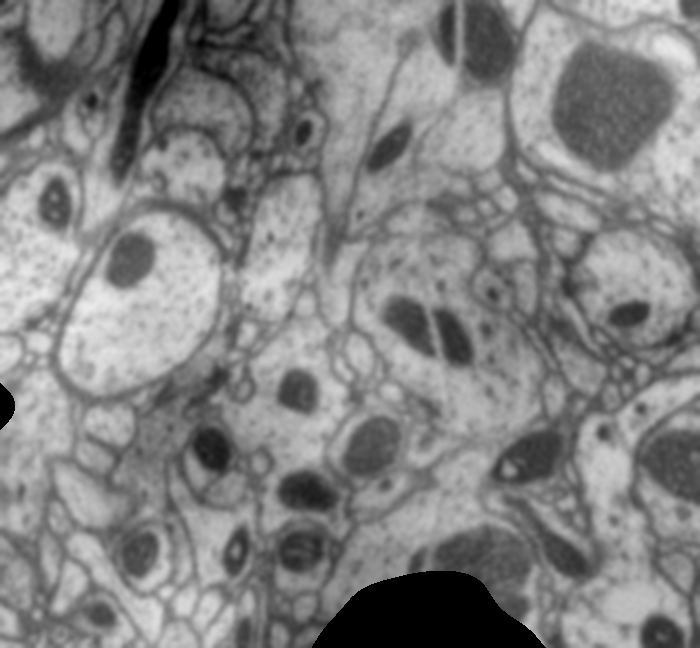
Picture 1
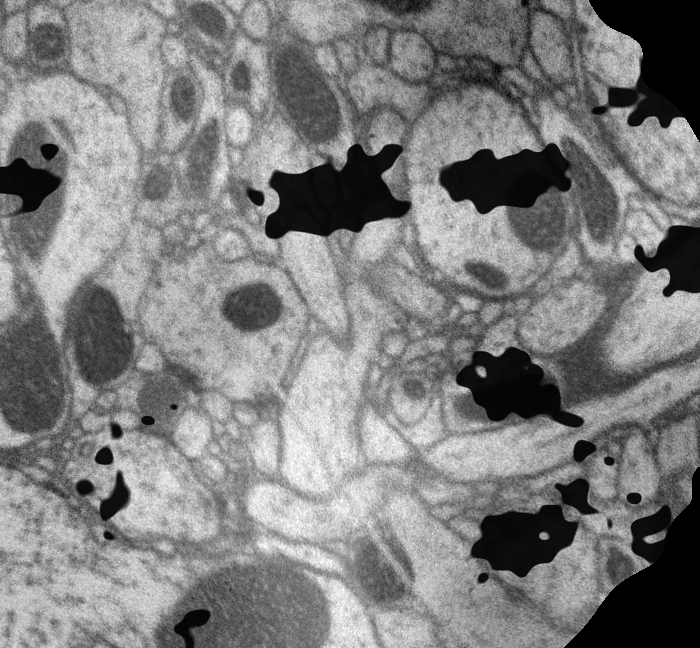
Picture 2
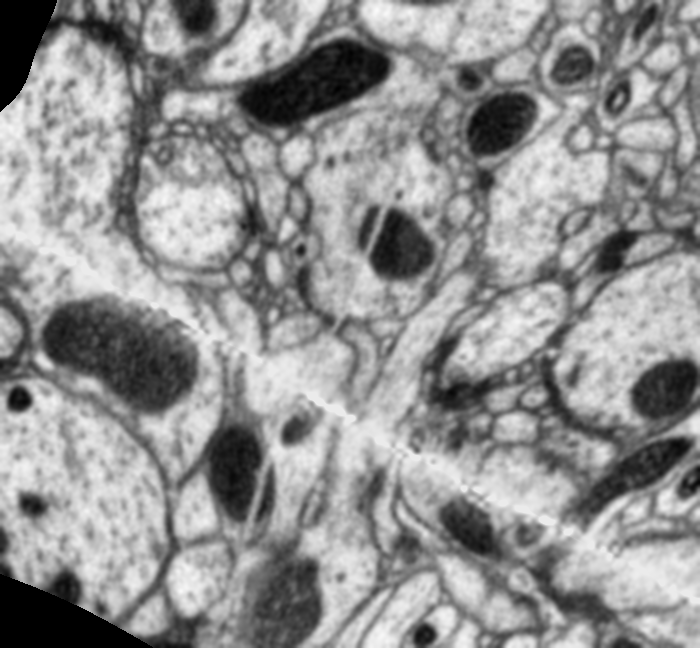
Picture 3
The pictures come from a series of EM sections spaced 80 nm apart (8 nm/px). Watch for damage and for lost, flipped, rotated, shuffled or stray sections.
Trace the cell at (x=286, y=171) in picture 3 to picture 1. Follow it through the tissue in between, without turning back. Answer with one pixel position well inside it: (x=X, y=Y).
(x=555, y=392)

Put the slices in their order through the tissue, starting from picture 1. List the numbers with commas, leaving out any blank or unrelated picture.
1, 3, 2

